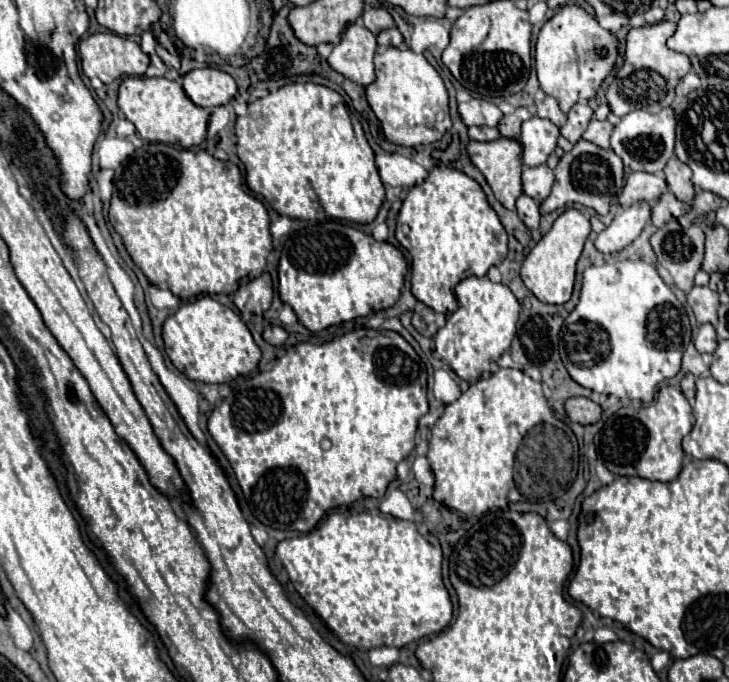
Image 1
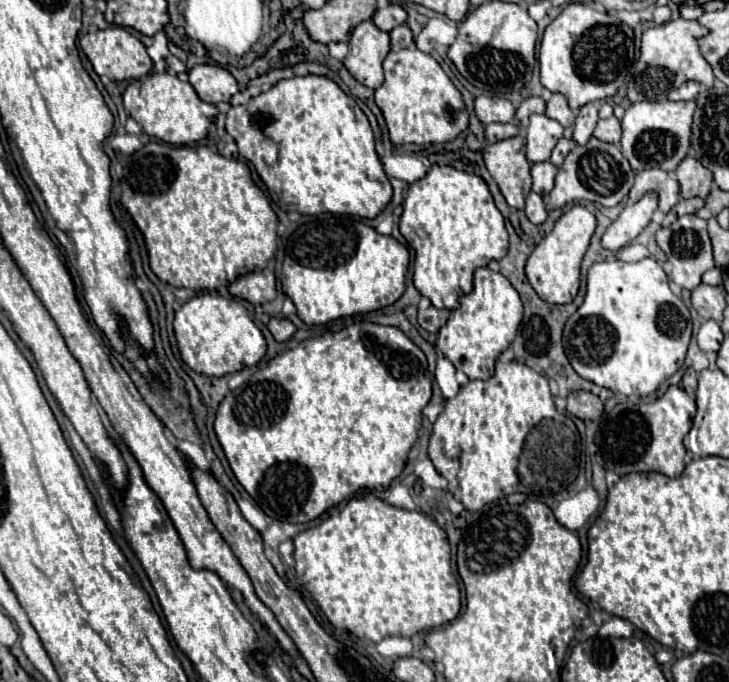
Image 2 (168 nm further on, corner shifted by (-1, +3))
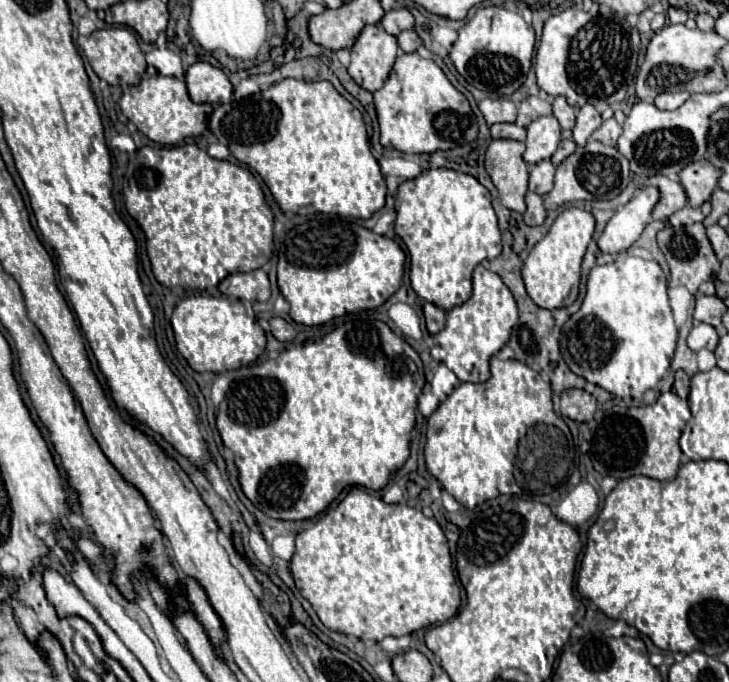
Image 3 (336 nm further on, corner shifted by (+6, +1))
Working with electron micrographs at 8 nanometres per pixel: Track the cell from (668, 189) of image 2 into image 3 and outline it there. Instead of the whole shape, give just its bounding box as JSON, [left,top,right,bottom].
[645,175,689,221]

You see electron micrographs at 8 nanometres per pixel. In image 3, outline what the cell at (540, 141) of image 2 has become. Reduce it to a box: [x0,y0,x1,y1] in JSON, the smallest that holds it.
[523,115,561,165]

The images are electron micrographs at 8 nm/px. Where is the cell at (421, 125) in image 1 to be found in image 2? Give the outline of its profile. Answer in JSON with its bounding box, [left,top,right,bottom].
[376,49,468,145]

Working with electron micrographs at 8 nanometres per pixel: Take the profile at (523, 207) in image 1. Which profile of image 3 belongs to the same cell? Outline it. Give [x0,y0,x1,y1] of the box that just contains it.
[523,193,545,225]

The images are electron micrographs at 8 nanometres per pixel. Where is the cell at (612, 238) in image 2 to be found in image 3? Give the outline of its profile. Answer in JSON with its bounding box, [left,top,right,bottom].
[597,187,661,253]

